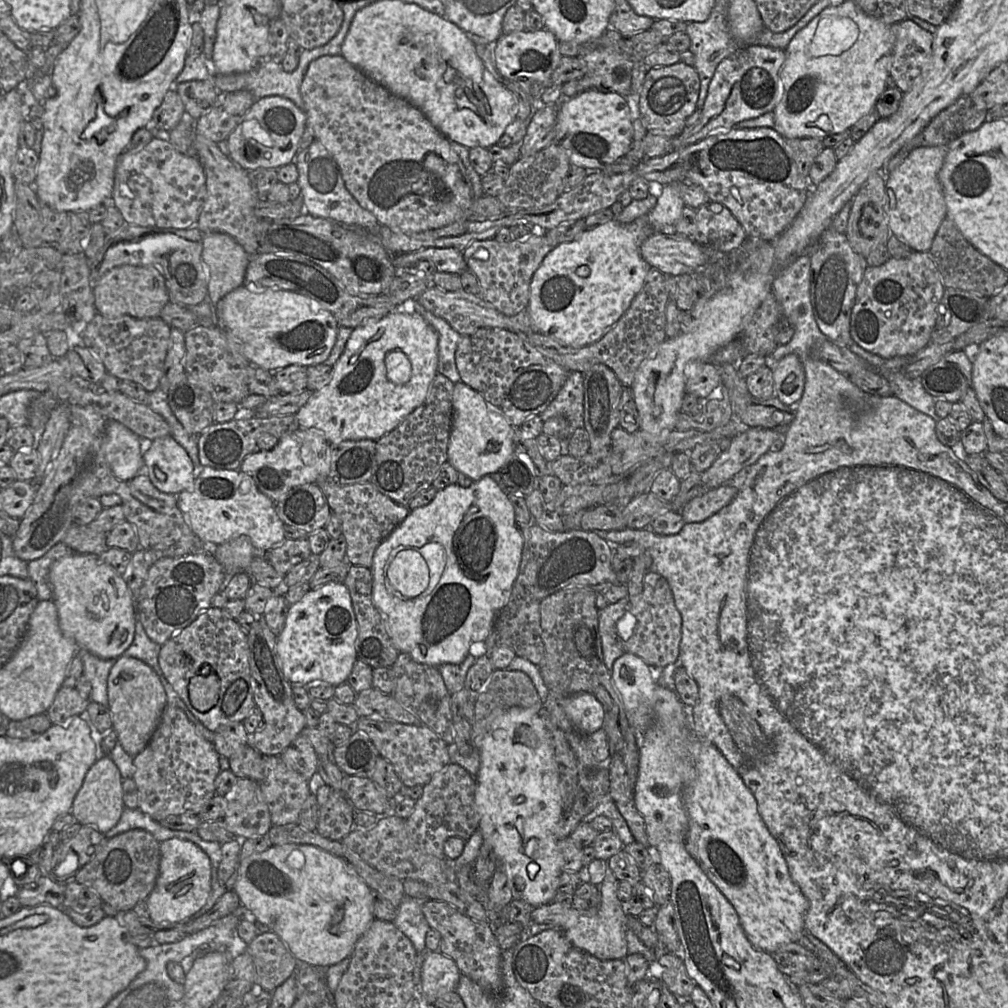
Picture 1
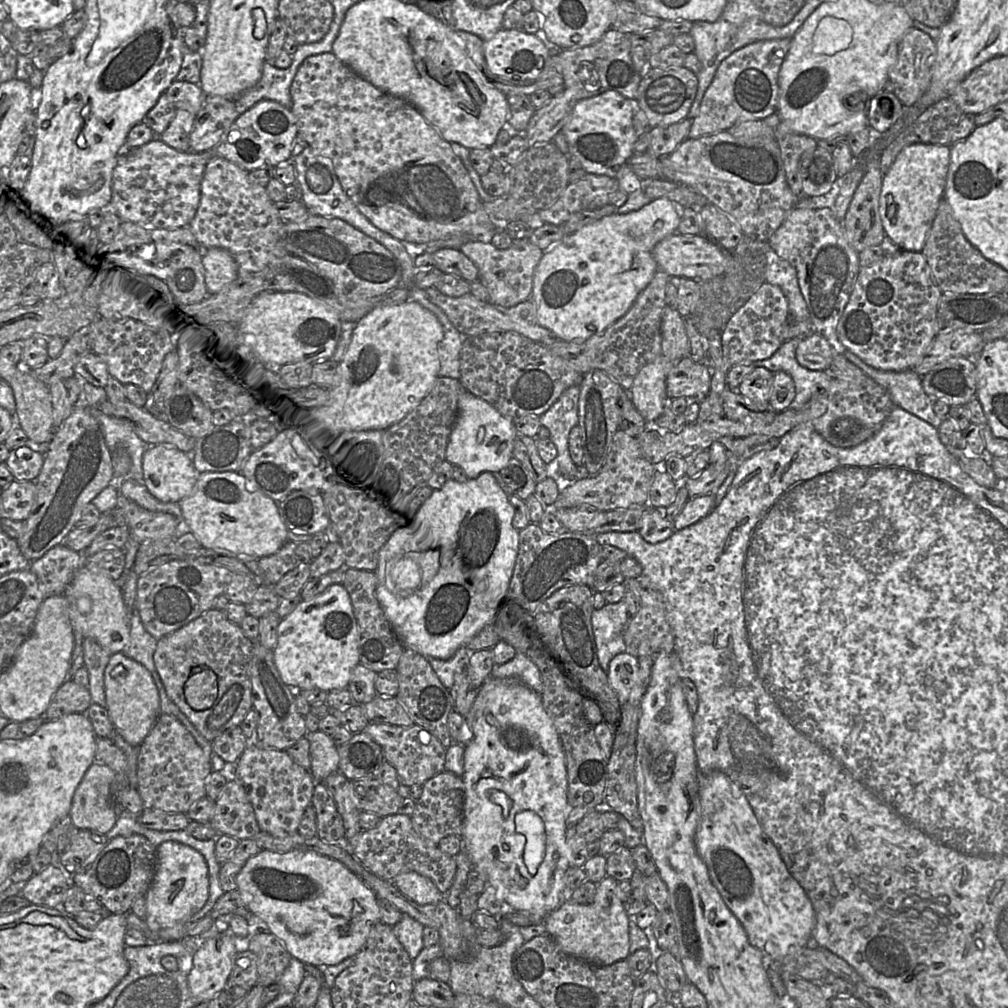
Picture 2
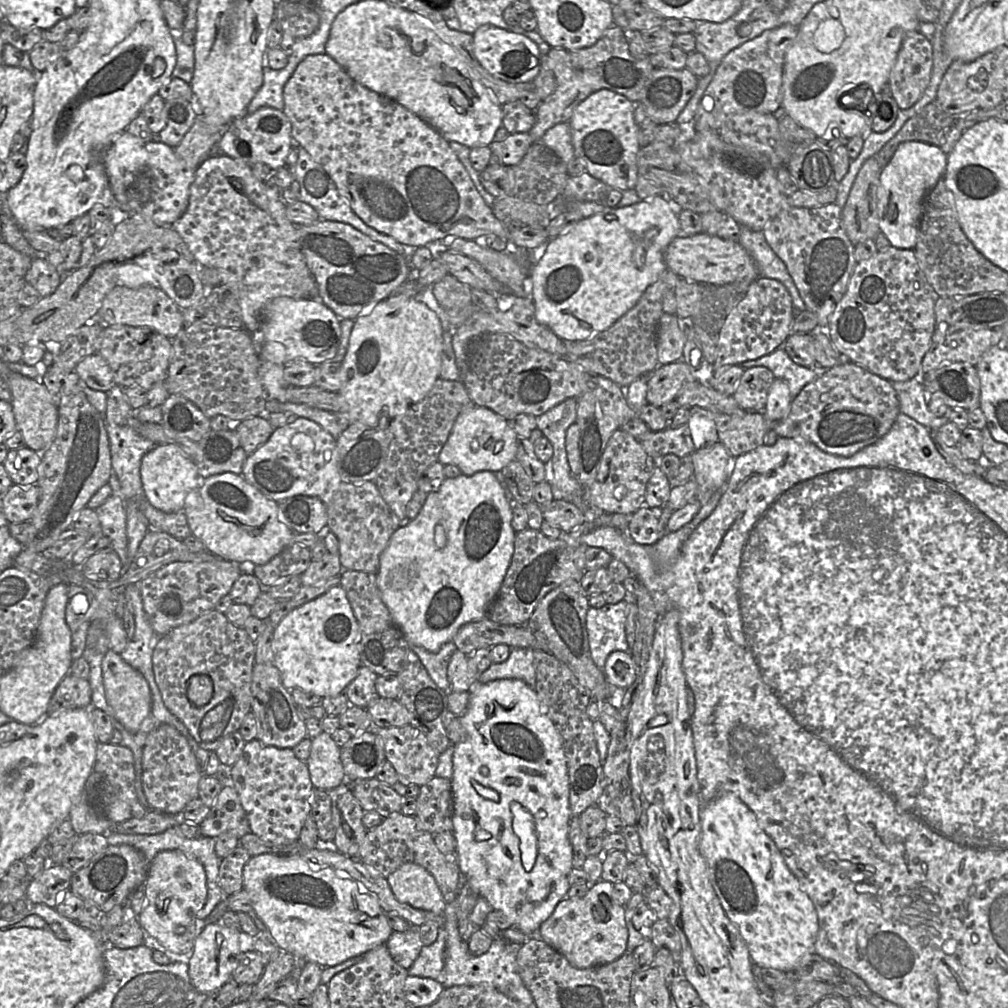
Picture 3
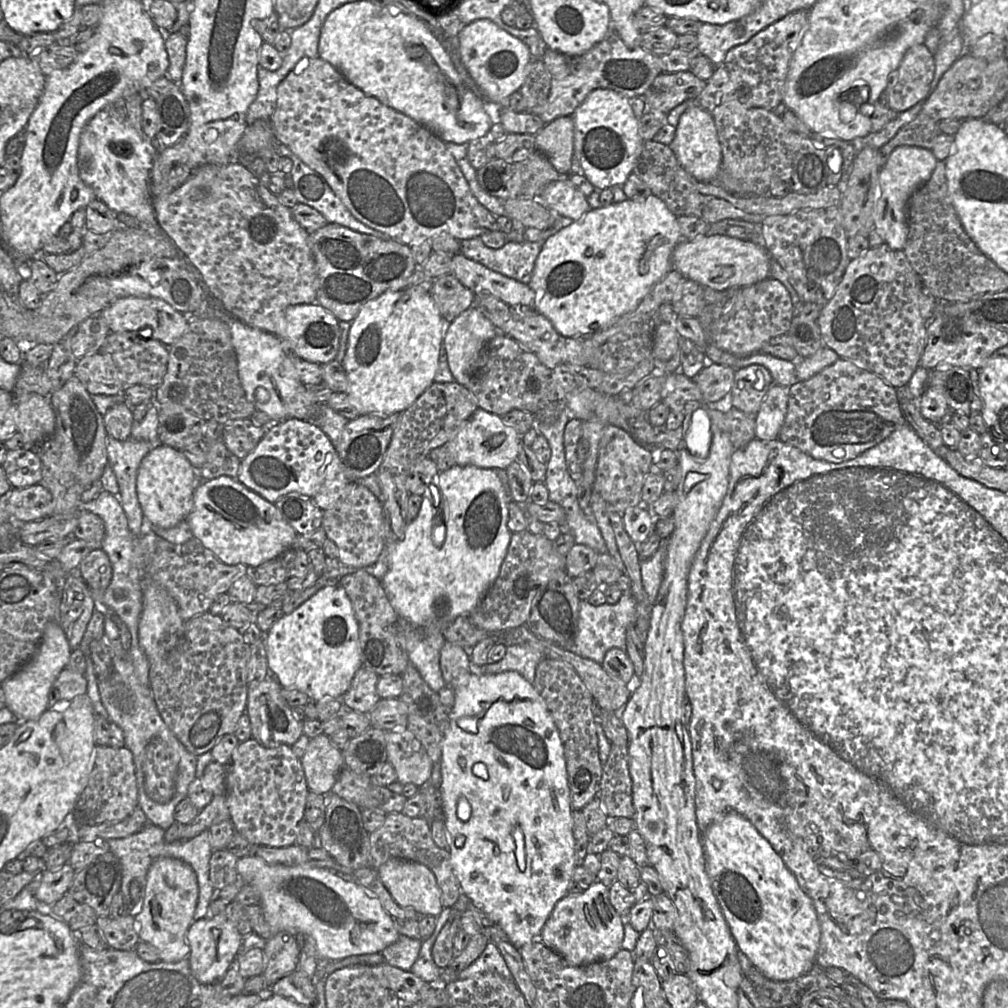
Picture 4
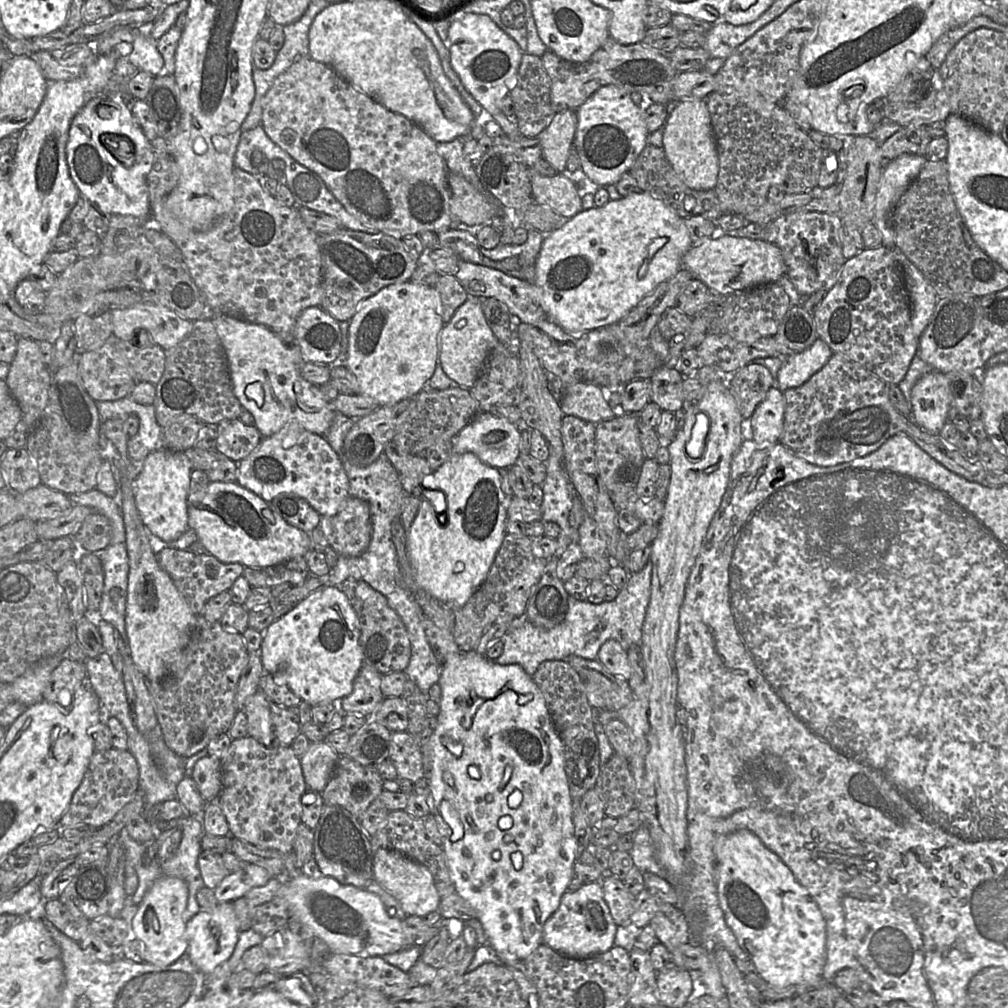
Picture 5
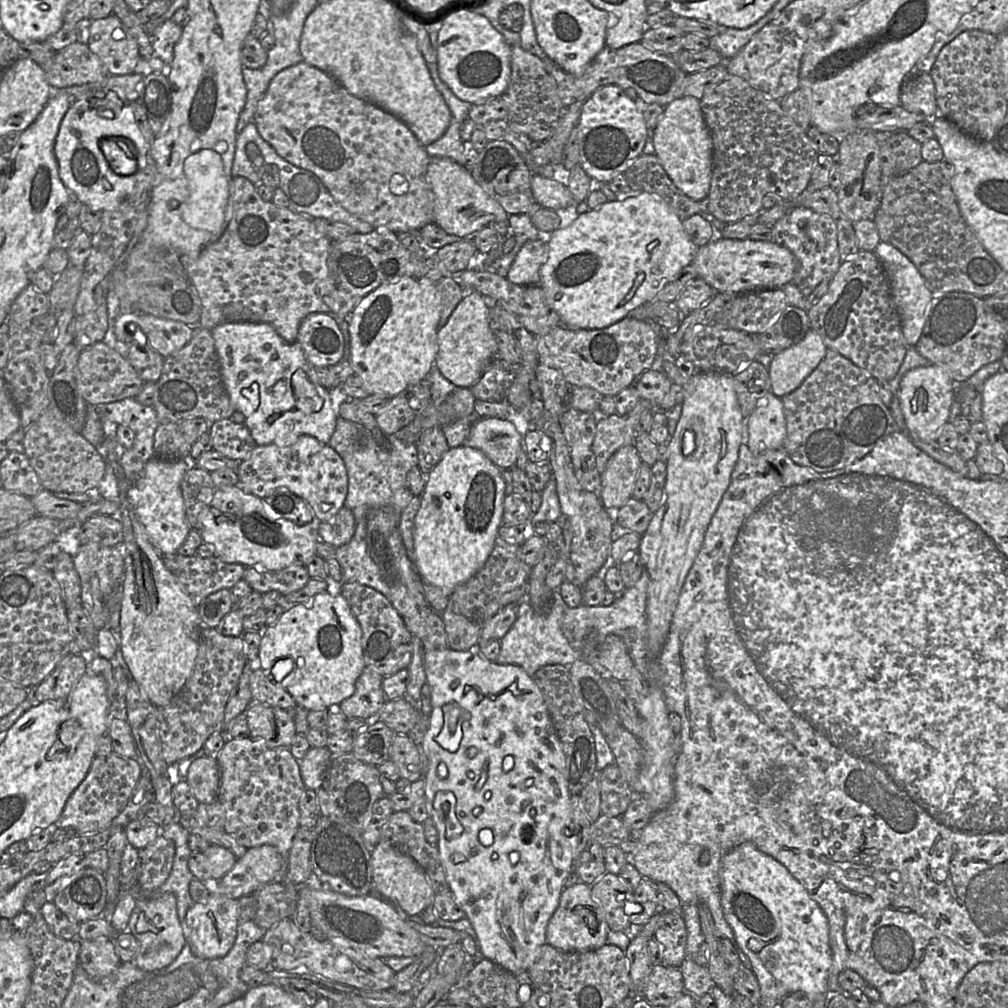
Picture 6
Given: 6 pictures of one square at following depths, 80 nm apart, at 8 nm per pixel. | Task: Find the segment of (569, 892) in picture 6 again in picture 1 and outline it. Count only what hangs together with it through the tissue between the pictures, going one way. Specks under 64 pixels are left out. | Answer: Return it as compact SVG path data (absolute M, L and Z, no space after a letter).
M609 871L601 883L601 904L594 915L585 915L570 907L566 912L566 923L560 928L566 938L578 949L583 950L601 960L625 959L628 955L626 940L626 911L617 895L619 881Z

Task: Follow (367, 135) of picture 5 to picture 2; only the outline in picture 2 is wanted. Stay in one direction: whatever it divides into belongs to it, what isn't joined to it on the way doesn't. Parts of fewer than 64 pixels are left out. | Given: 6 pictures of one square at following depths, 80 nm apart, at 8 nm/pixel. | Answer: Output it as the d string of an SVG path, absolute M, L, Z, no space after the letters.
M322 53L307 57L299 66L290 87L292 106L290 108L296 119L298 136L300 136L319 155L329 158L343 191L351 199L357 209L378 229L392 235L399 241L417 248L437 239L454 234L469 234L476 241L489 243L497 230L505 230L510 221L493 221L484 209L484 203L460 158L451 149L450 143L444 140L438 131L426 121L422 114L408 102L380 92L348 66L341 62L333 53Z

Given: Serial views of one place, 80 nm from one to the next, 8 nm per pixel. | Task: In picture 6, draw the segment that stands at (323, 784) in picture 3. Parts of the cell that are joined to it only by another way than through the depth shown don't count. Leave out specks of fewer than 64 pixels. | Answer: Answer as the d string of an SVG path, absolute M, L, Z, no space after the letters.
M311 747L299 761L301 778L307 789L316 791L320 788L332 757L328 747Z

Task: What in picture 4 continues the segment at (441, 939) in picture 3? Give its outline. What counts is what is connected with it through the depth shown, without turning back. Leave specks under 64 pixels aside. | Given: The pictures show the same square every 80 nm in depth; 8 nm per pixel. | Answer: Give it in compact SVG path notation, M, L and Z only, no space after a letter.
M443 908L440 915L437 917L437 922L435 930L432 935L422 941L420 953L418 958L411 967L411 972L423 981L429 983L430 985L435 984L445 984L443 982L443 969L439 968L431 954L432 946L440 933L441 929L444 927L449 919L449 909Z

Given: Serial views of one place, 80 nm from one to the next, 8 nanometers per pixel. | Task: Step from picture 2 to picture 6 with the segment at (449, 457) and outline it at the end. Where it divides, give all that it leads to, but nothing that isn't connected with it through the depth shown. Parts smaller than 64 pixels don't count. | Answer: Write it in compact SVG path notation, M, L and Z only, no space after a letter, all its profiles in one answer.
M481 417L470 430L465 445L483 452L500 469L511 469L522 446L516 426L505 419Z

